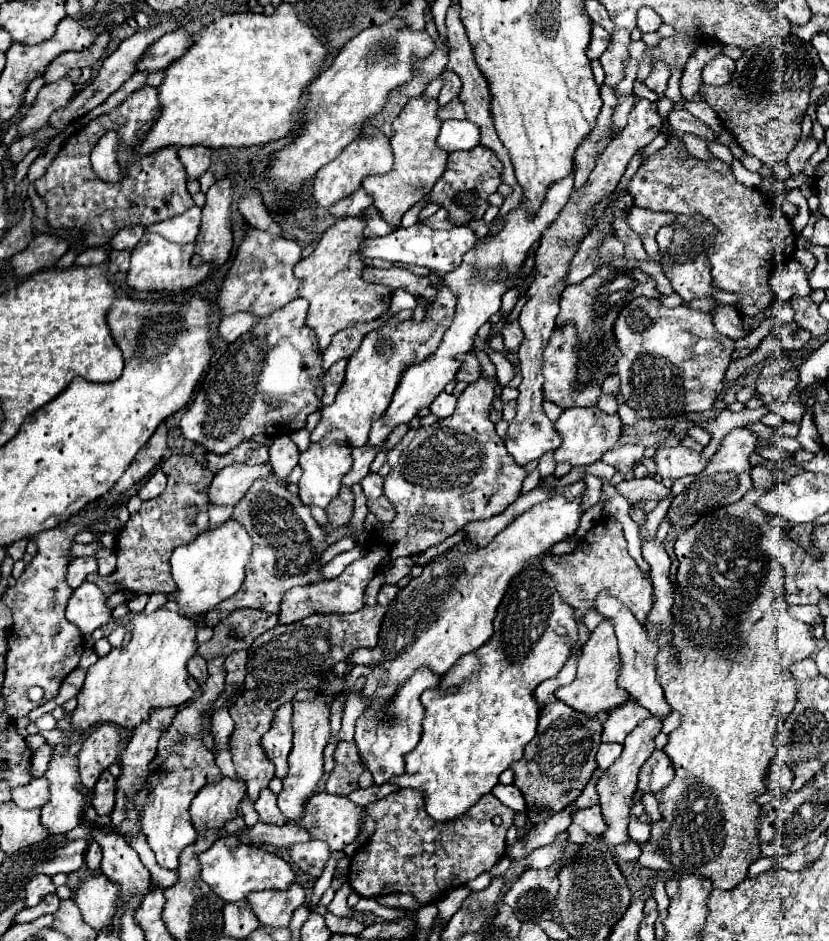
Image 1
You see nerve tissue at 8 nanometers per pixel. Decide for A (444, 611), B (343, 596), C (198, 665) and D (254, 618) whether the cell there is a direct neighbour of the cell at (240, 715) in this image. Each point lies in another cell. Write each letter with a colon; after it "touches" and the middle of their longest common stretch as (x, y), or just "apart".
A: touches (377, 639)
B: touches (322, 613)
C: apart
D: touches (260, 634)

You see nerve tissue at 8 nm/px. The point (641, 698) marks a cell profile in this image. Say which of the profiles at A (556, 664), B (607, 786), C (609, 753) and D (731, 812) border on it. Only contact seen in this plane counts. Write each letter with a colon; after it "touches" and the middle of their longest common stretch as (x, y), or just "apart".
A: apart
B: touches (656, 716)
C: apart
D: touches (660, 684)

